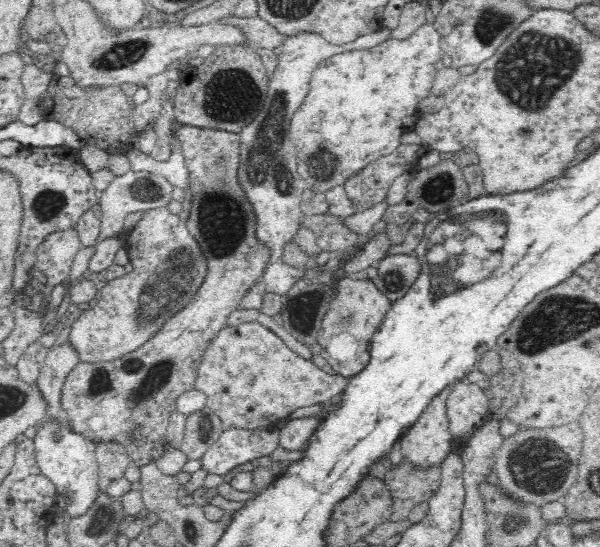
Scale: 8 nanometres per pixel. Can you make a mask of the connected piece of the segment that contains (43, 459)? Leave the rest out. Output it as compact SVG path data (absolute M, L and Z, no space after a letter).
M65 421L47 423L41 429L37 428L37 433L32 440L41 473L53 484L57 496L66 499L66 513L72 517L85 514L101 492L95 446L82 435L69 431Z

